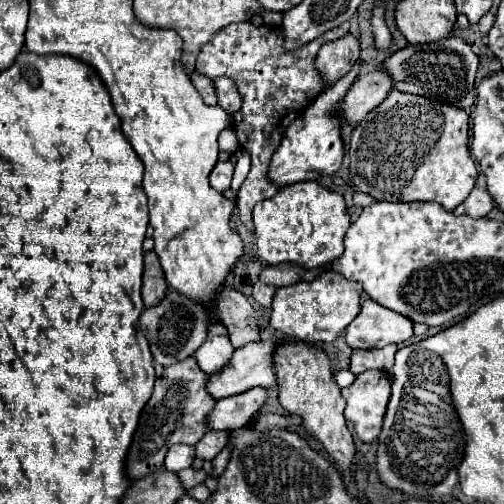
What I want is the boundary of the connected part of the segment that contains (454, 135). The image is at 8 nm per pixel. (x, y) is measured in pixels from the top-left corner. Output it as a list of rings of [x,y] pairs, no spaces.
[[[392,90],[352,132],[348,150],[352,188],[386,202],[438,202],[452,212],[478,178],[468,152],[468,122],[466,110]]]

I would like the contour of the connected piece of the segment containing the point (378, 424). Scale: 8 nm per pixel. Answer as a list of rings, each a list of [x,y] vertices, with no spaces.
[[[366,370],[354,384],[342,388],[346,400],[346,420],[352,422],[362,442],[374,442],[380,436],[384,412],[390,400],[390,376],[382,370]]]

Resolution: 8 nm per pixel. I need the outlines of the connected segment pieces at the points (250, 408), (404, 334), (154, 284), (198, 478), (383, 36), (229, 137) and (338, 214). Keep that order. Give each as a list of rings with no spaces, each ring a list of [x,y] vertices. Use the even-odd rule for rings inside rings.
[[[252,388],[244,394],[228,396],[216,402],[216,408],[208,412],[208,430],[234,430],[246,426],[258,410],[264,406],[268,392],[264,388]]]
[[[366,300],[360,314],[346,328],[346,344],[356,350],[384,348],[388,344],[402,344],[412,336],[414,324],[374,300]]]
[[[150,250],[144,254],[144,276],[142,276],[142,300],[146,308],[156,306],[166,296],[166,282],[162,276],[162,268],[158,262],[158,256]]]
[[[186,468],[186,470],[182,470],[182,472],[178,474],[178,478],[182,480],[182,486],[184,486],[186,492],[188,492],[190,488],[202,484],[202,482],[206,480],[206,476],[208,476],[208,474],[206,474],[204,470],[194,470],[194,468]]]
[[[376,4],[376,8],[374,8],[372,30],[374,30],[374,36],[376,36],[376,48],[386,52],[390,48],[390,44],[392,44],[392,36],[390,36],[388,28],[386,28],[386,22],[384,22],[384,6],[382,4]]]
[[[220,134],[218,144],[220,144],[220,150],[224,150],[224,152],[236,152],[240,148],[236,134]]]
[[[296,182],[282,186],[276,196],[254,206],[254,232],[258,256],[276,266],[296,262],[304,268],[332,264],[344,252],[344,234],[350,226],[350,216],[342,194],[320,186],[318,182]]]

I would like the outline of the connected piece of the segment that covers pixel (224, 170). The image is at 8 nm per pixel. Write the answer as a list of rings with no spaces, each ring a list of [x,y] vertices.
[[[218,162],[214,170],[210,172],[210,184],[214,190],[224,192],[230,188],[230,180],[234,174],[234,164],[232,162]]]

